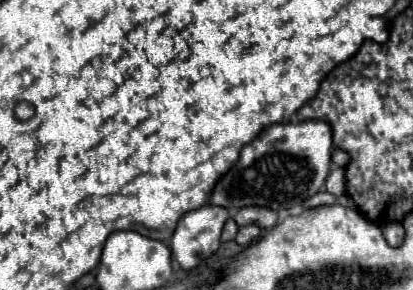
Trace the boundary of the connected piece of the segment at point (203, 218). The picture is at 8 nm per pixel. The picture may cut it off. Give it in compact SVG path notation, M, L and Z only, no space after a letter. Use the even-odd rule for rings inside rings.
M203 205L181 217L169 241L171 255L181 269L191 271L199 267L205 257L211 257L219 249L225 221L227 209L215 209L213 205Z

